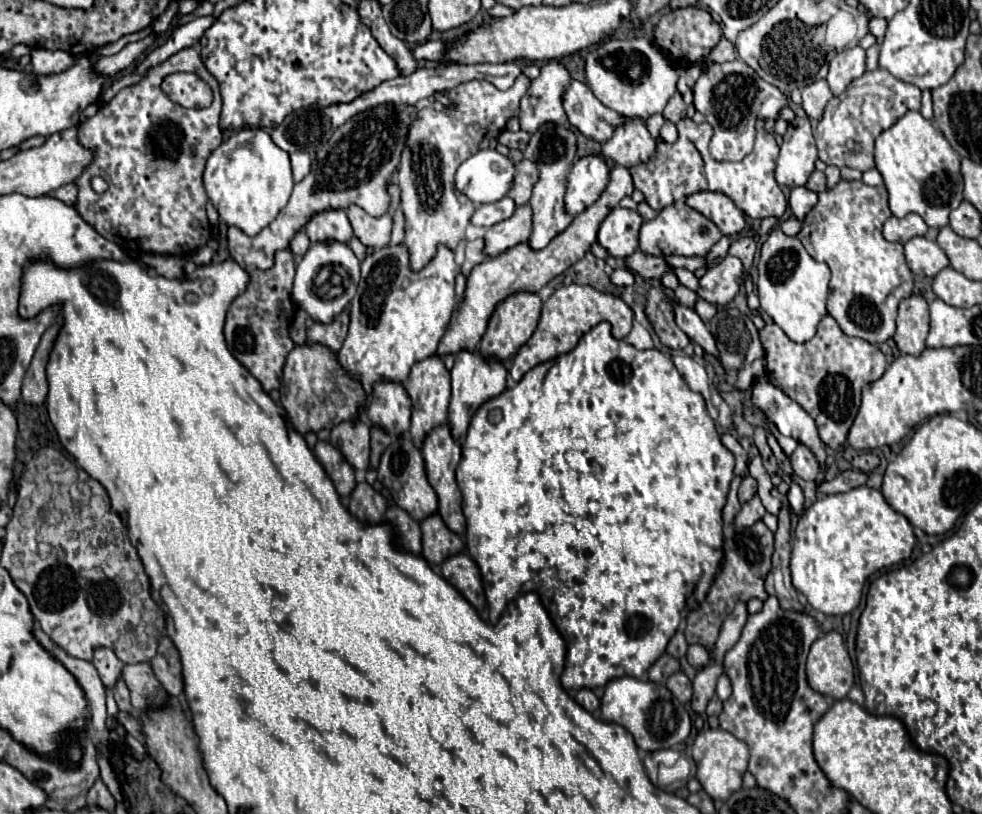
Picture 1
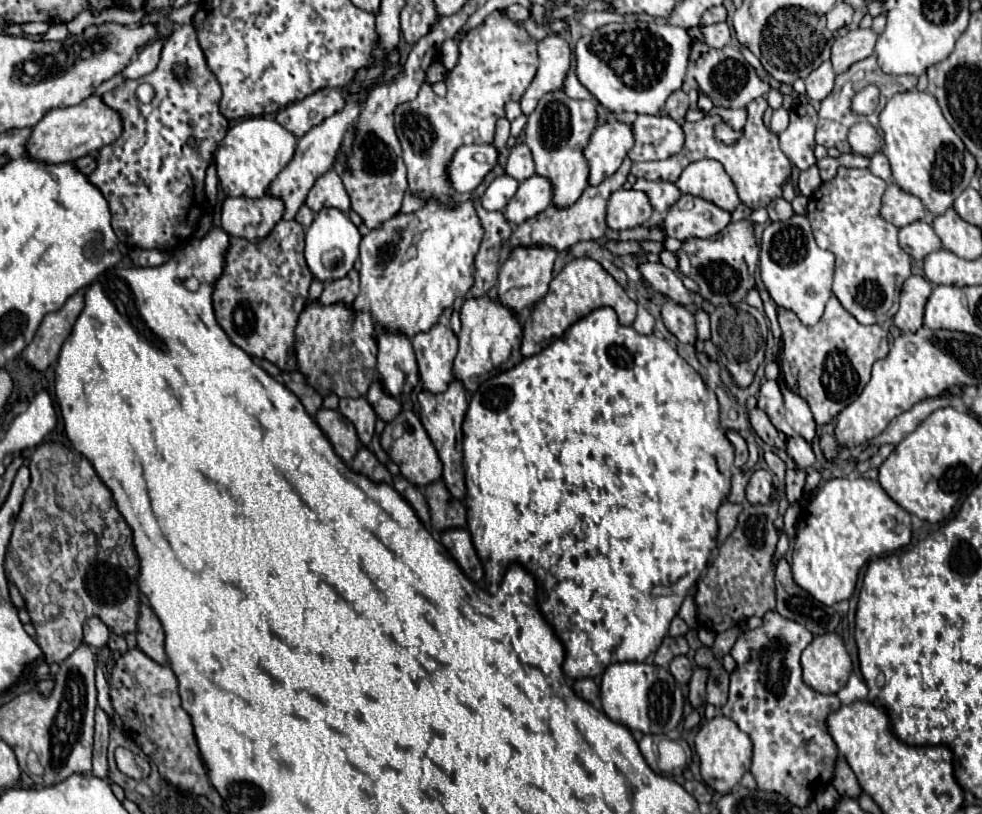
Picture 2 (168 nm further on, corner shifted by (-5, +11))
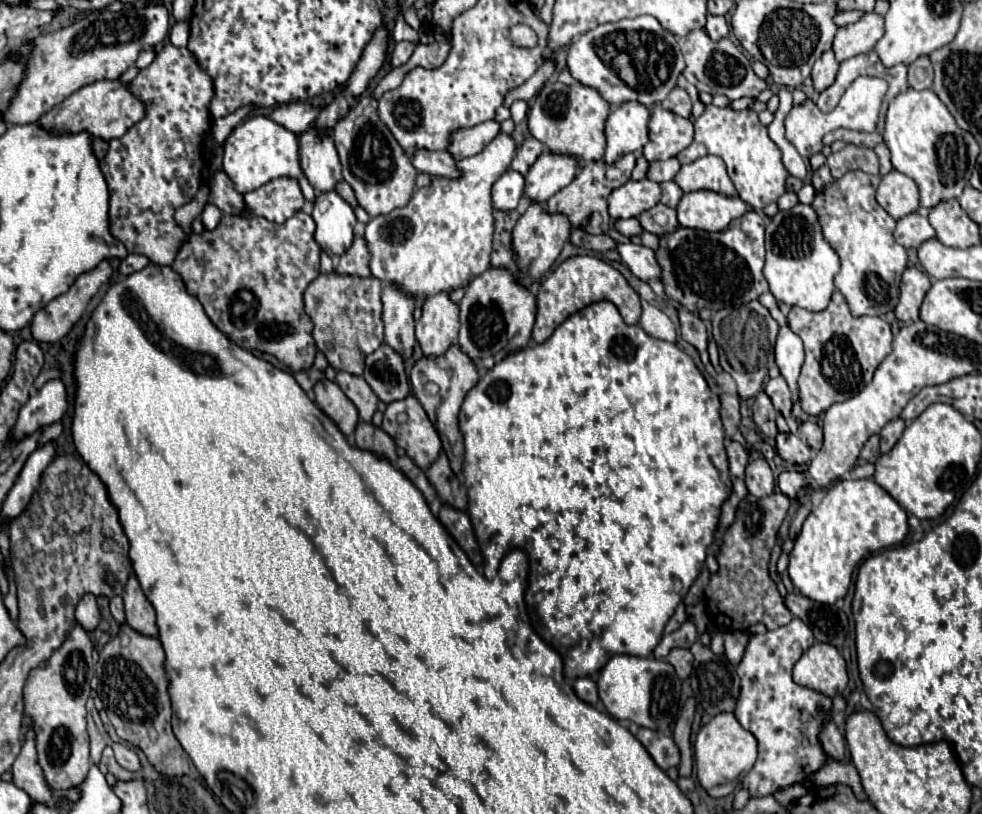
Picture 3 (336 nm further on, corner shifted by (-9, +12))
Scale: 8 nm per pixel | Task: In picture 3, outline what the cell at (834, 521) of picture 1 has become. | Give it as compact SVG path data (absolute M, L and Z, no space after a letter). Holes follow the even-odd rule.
M873 478L863 480L837 480L831 490L825 492L825 498L821 504L813 508L813 512L803 522L803 528L799 536L795 538L795 546L789 554L789 576L793 586L807 598L821 602L821 604L835 604L839 598L843 598L851 586L853 570L873 552L879 552L883 548L895 546L905 540L909 532L907 524L907 512L883 490L879 484L875 484Z

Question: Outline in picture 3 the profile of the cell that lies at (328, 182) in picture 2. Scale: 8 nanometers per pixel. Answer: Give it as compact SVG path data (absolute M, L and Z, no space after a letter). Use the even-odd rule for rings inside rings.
M315 126L299 136L301 168L317 192L331 192L343 180L339 156L331 136L319 136Z

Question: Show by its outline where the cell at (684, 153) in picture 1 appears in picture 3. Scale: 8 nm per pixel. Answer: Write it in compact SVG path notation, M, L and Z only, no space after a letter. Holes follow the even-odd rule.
M709 104L705 112L695 120L695 140L689 148L679 152L679 164L691 164L693 160L715 154L723 158L727 164L729 178L733 180L739 198L749 204L755 212L761 212L767 204L775 202L785 192L785 180L789 172L781 162L779 146L769 138L767 128L759 122L757 112L741 110L735 112L731 108L717 108Z

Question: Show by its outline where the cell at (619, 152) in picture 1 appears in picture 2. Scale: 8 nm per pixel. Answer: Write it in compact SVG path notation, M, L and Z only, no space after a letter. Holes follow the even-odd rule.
M639 115L633 129L635 147L629 153L631 161L659 161L683 149L683 129L667 115Z

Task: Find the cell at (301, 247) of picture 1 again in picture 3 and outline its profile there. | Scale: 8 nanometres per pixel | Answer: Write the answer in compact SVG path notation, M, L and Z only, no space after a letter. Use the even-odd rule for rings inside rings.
M251 116L235 126L223 148L223 170L231 178L235 190L241 194L253 192L273 178L293 176L299 180L305 200L315 202L315 190L311 188L299 166L299 138L267 116Z

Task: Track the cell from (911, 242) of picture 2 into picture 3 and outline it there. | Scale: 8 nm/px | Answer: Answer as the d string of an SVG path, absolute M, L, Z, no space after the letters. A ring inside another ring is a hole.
M913 212L905 218L901 218L897 222L897 228L895 228L895 240L905 246L905 248L919 248L919 244L927 242L935 238L935 230L933 226L929 224L927 218L923 218L921 214Z

